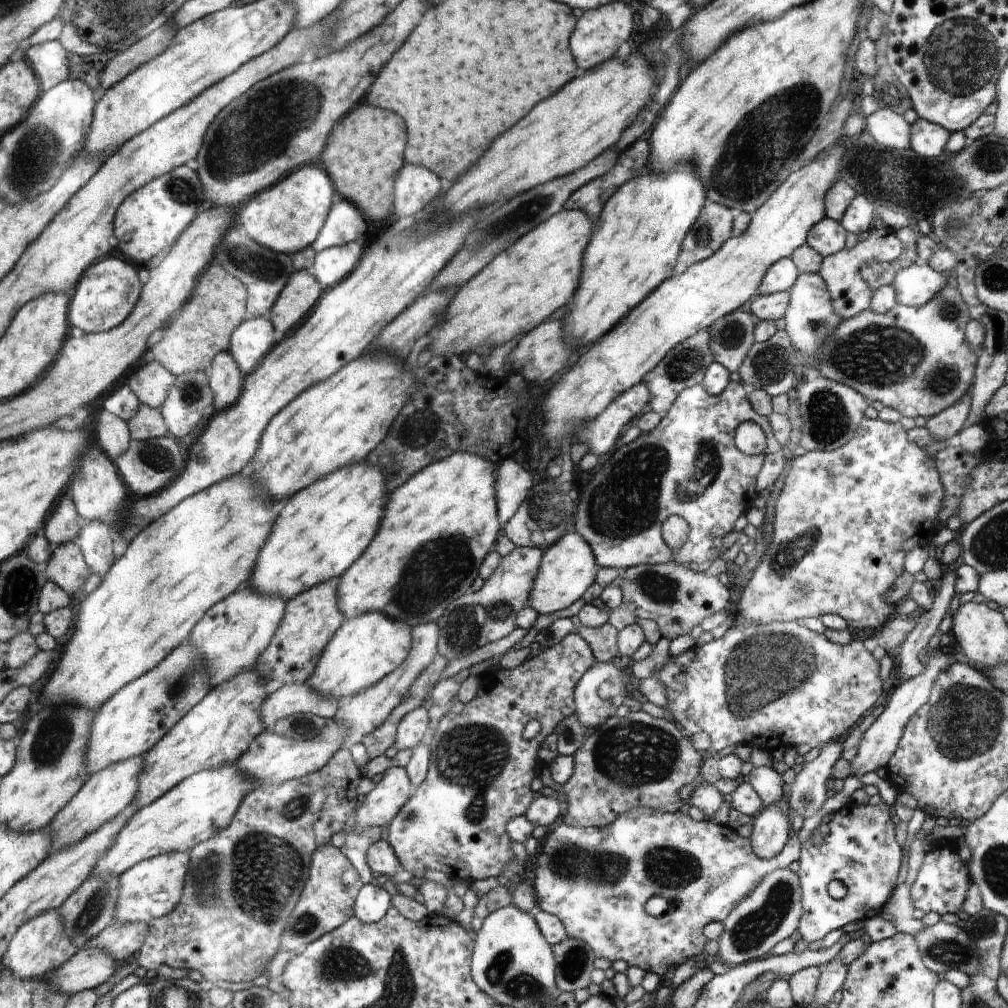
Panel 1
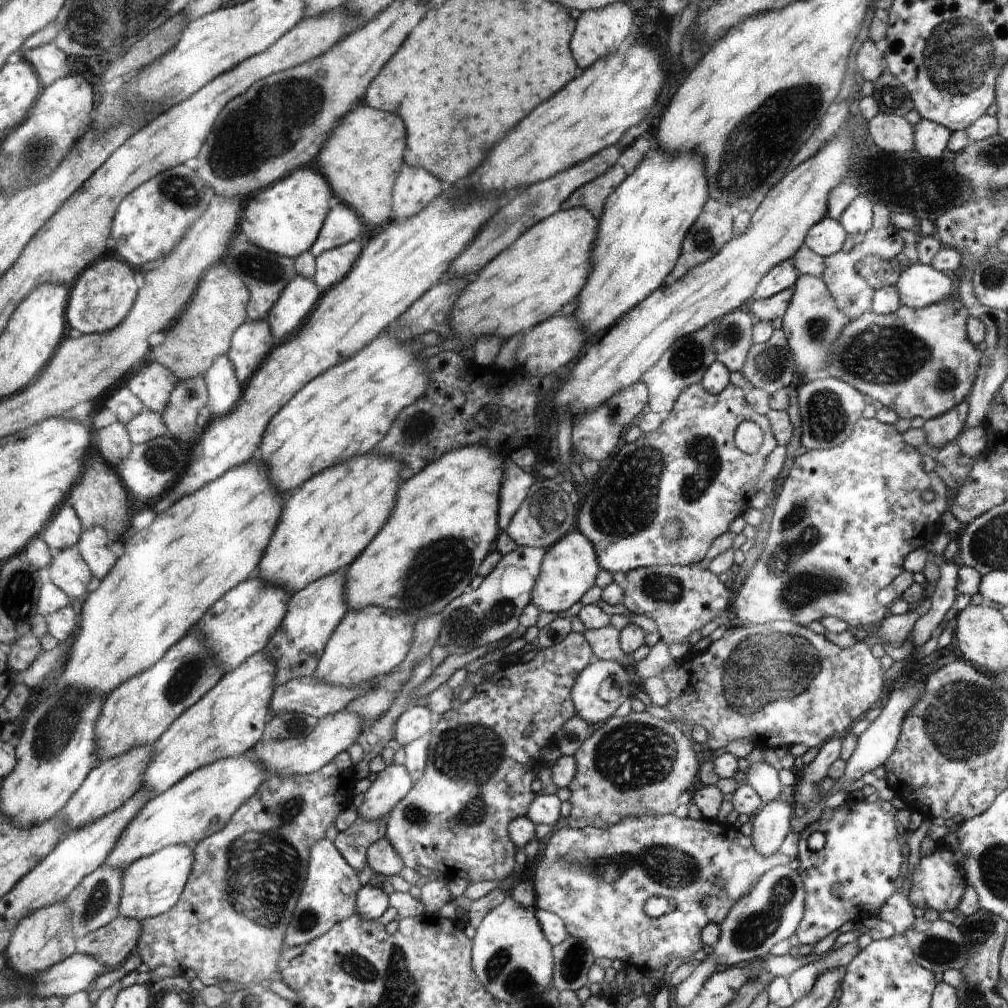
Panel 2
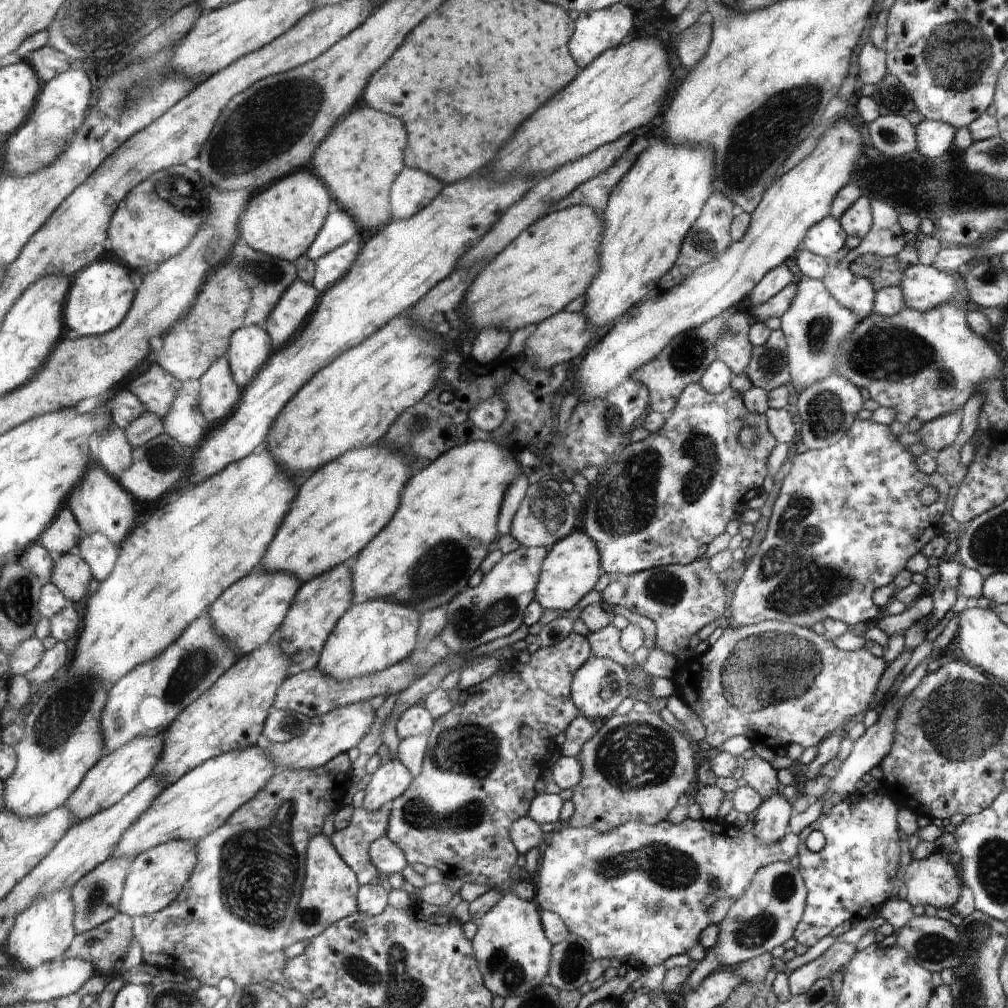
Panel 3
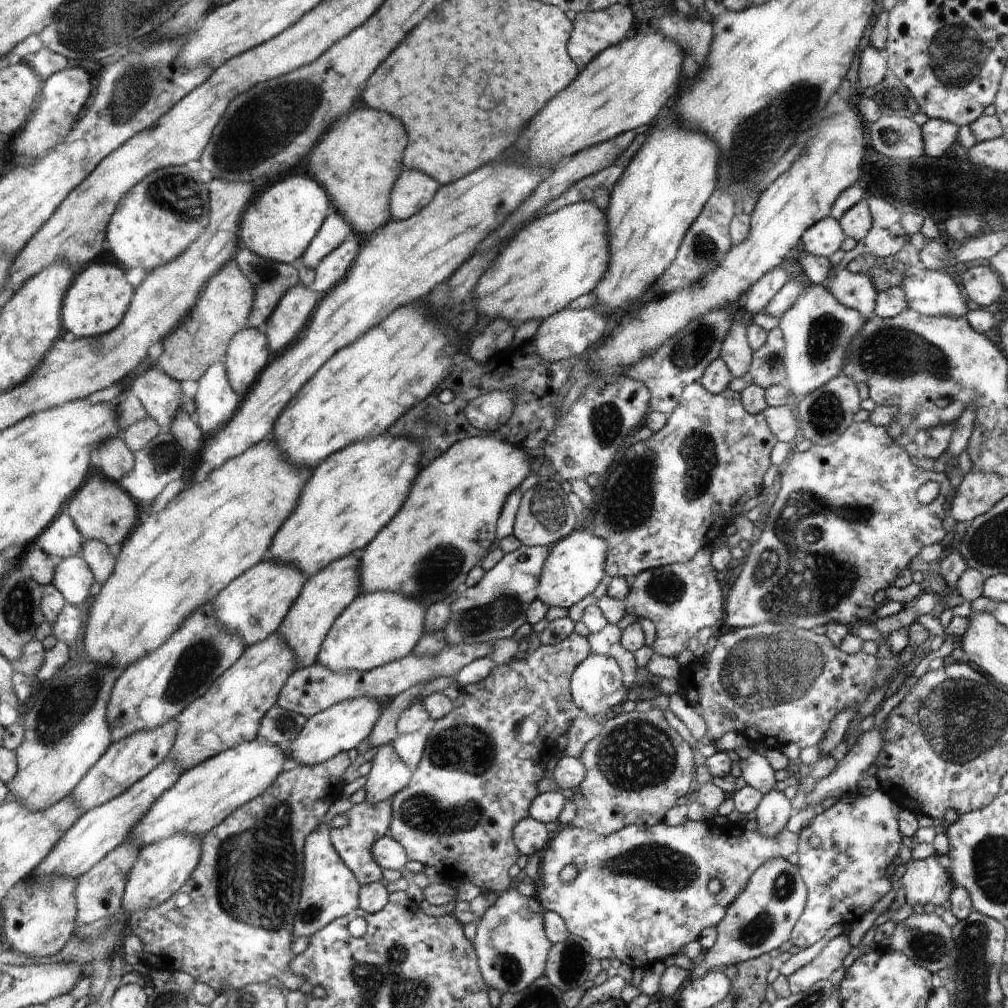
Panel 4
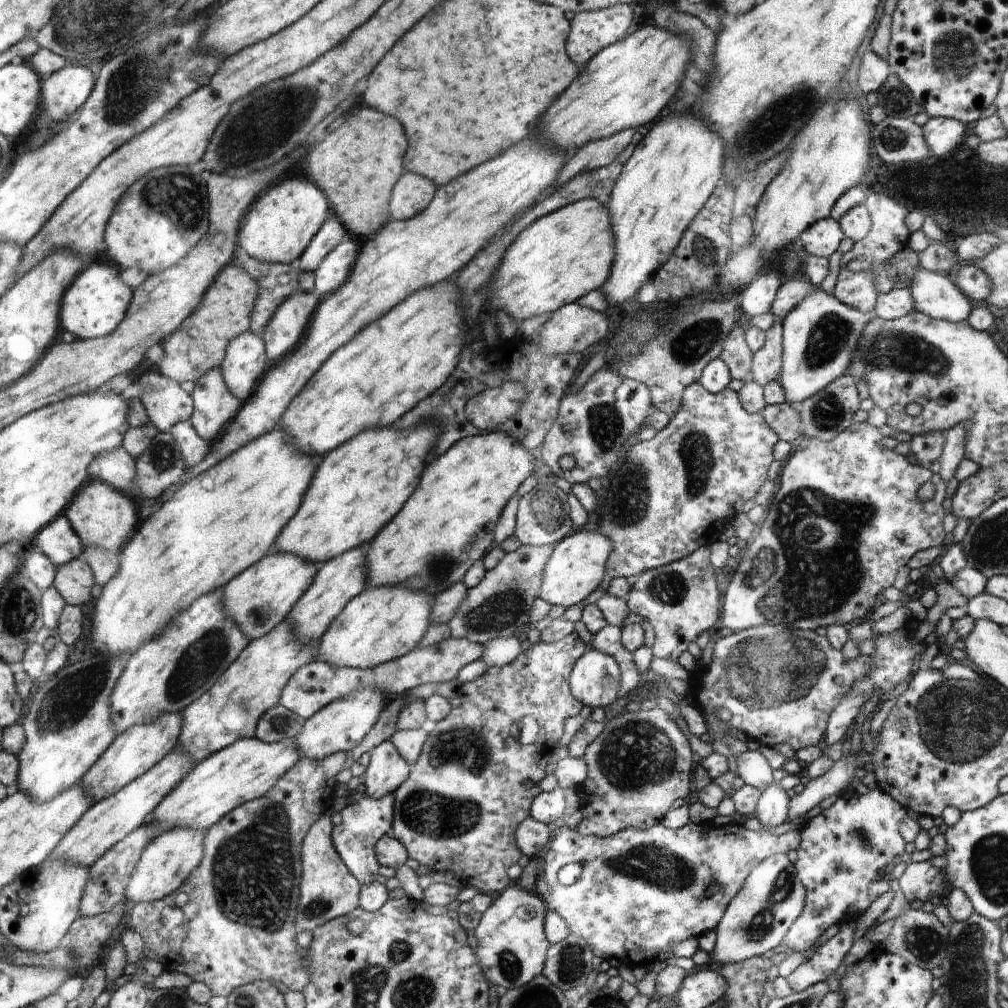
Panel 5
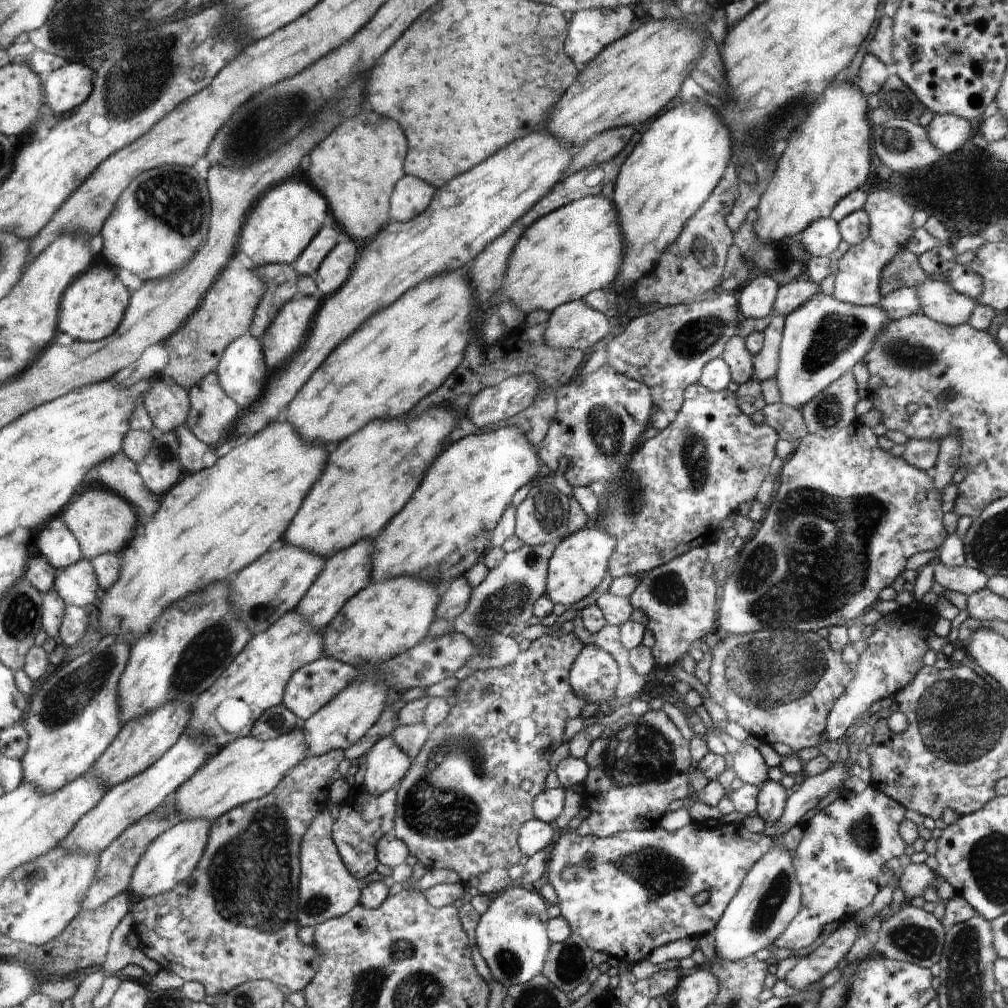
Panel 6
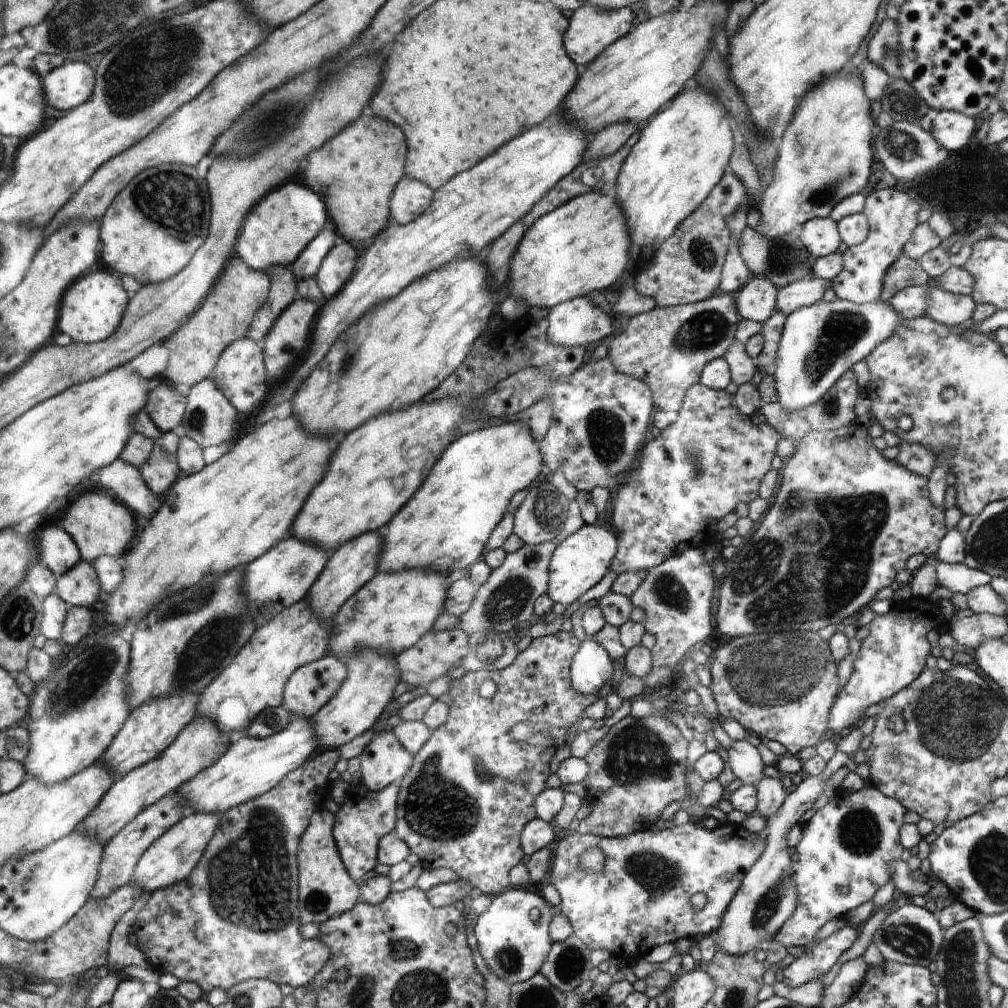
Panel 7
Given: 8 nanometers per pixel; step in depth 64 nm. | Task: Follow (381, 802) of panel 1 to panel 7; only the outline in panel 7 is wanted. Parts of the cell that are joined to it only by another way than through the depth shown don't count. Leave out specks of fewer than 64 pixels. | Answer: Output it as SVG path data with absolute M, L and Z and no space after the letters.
M380 731L360 755L362 782L371 791L386 789L401 781L413 763L411 755L396 738L395 731Z

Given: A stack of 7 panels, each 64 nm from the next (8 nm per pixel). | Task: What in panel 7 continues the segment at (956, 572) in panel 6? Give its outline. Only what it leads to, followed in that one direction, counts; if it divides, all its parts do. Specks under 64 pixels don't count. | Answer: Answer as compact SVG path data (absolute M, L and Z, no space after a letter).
M933 559L933 565L940 586L945 586L960 597L966 596L970 589L986 586L991 581L989 574L971 569L964 563L943 563Z

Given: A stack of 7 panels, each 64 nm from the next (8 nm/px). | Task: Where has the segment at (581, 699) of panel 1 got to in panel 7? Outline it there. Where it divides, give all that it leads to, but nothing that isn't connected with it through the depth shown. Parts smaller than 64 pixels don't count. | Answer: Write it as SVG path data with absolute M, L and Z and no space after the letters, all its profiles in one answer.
M591 637L581 642L580 650L574 652L571 665L571 682L575 689L598 700L602 686L614 682L614 664L610 657L608 651Z

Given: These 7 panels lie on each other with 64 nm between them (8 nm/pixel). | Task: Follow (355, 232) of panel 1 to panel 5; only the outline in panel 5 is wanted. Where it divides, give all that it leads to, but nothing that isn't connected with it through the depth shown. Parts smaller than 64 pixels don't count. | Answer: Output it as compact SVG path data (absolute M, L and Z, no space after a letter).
M332 215L332 218L326 220L324 226L320 227L302 256L297 260L298 269L314 273L327 254L342 242L344 234L346 234L344 226L336 215Z

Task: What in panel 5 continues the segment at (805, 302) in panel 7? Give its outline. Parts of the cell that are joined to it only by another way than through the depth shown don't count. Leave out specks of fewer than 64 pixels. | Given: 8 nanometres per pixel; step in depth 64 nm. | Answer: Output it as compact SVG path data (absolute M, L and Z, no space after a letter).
M793 278L784 279L769 312L774 314L778 321L782 321L815 288L811 282L800 282Z

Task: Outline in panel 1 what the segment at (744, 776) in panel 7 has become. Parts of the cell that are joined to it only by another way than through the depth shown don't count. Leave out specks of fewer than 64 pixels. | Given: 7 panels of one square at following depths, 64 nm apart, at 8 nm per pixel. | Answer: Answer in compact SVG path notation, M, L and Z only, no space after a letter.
M757 767L749 774L749 783L762 799L765 807L784 804L782 792L783 780L781 774L770 767Z

